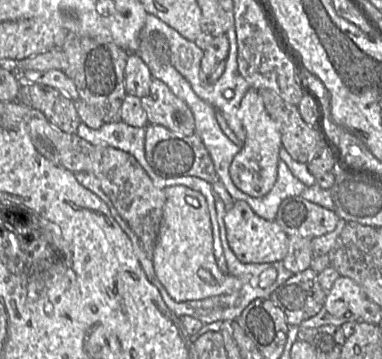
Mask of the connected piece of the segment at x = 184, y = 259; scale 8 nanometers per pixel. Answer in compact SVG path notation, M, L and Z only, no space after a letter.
M178 185L164 188L166 201L159 229L159 234L151 261L157 279L167 293L176 301L201 300L211 296L232 294L240 288L236 277L224 274L218 268L213 253L213 236L210 213L204 195L188 187Z

